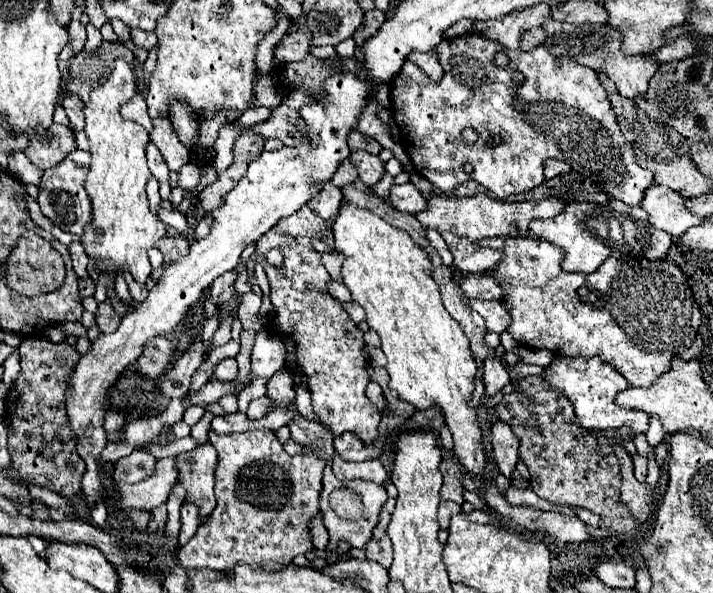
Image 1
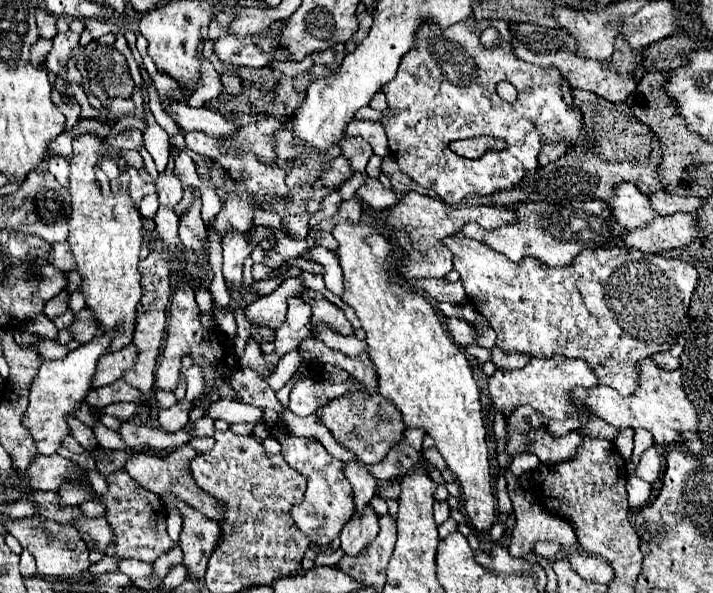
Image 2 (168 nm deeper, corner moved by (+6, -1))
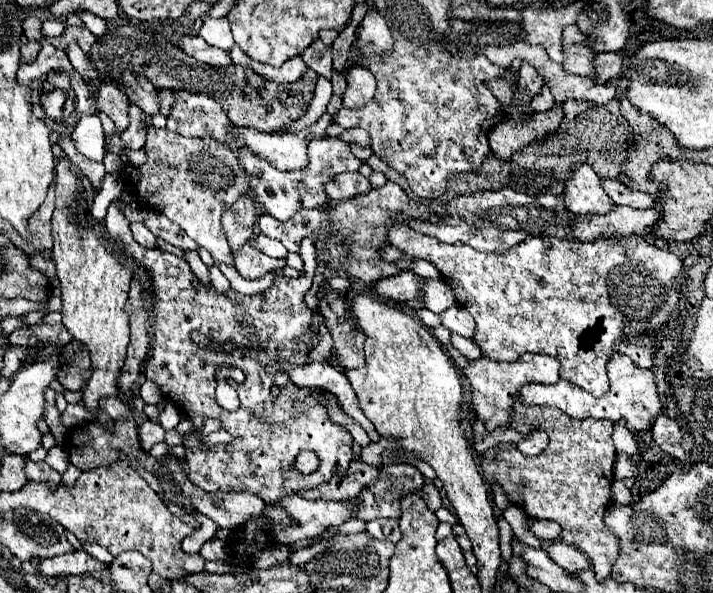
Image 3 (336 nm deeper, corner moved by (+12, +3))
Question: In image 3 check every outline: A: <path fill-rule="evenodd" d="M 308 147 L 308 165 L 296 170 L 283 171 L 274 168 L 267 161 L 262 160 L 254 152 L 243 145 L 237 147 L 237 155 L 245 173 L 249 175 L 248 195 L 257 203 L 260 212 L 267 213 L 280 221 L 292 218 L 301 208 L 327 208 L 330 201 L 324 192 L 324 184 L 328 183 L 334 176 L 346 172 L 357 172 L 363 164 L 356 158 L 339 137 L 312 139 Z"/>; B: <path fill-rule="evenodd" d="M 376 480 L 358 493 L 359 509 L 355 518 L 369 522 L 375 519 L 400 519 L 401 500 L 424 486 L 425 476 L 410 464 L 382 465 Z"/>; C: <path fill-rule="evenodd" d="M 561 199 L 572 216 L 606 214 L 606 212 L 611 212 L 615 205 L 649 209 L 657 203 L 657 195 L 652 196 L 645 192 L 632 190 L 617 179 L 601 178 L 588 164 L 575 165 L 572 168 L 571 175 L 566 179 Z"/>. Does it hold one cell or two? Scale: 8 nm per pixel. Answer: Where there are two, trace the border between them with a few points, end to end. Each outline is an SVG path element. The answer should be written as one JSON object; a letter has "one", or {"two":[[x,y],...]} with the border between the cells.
{"A":"one","B":"one","C":{"two":[[601,178],[600,184],[614,205]]}}

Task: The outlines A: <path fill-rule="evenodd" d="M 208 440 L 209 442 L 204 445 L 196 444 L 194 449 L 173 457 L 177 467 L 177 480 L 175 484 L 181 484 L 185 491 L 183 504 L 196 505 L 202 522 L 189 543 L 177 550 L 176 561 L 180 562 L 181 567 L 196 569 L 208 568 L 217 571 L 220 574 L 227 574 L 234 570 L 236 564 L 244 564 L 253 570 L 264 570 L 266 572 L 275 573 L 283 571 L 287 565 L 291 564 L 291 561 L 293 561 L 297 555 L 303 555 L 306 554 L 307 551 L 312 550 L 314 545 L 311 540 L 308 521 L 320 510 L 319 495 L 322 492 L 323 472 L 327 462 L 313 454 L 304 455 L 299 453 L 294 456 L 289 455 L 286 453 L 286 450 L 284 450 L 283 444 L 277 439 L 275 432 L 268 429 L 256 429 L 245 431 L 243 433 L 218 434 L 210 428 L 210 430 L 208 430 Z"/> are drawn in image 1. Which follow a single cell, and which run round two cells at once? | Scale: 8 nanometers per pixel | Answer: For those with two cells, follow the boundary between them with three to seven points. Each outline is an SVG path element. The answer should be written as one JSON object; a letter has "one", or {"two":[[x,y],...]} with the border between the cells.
{"A":{"two":[[209,441],[216,454],[216,462],[212,468],[216,504],[202,523]]}}

